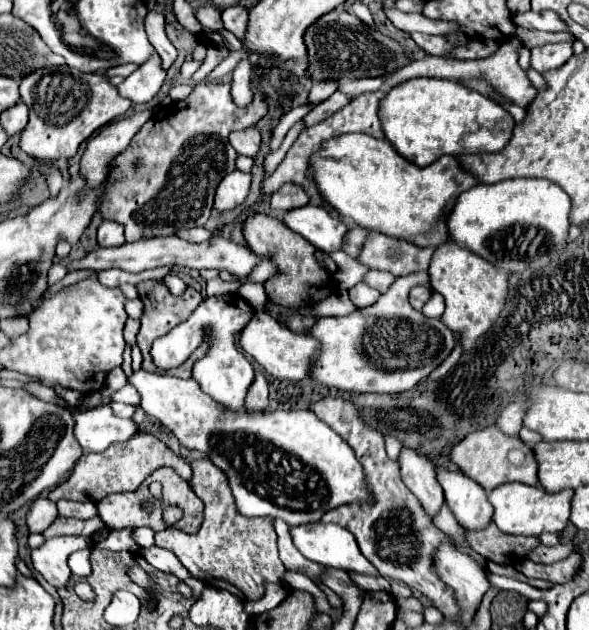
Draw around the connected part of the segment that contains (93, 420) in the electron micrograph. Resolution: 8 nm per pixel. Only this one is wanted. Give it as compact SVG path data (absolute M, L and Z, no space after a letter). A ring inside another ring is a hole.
M110 407L82 411L76 417L76 439L86 451L104 451L116 441L128 441L140 427L132 419L116 417Z

